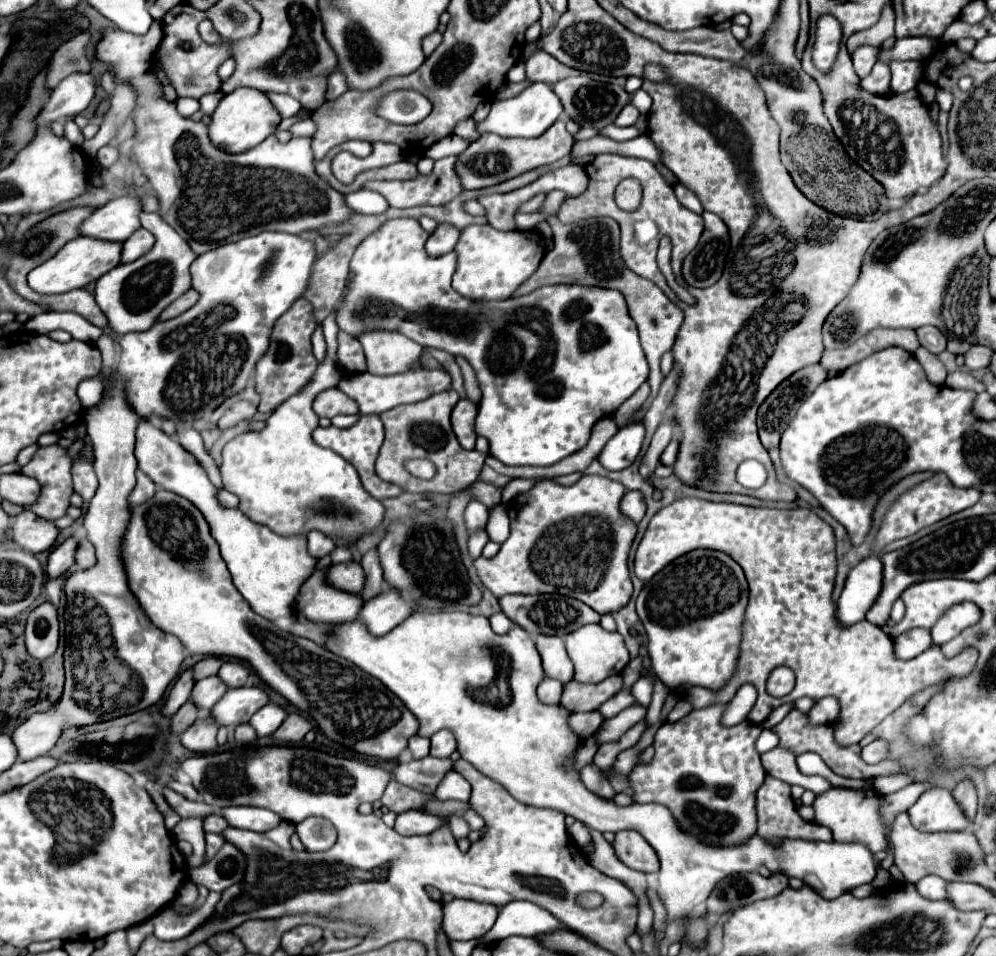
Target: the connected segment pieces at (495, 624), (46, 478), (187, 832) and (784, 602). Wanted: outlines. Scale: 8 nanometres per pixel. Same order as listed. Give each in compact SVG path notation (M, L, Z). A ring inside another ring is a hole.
M503 612L495 614L495 616L489 618L489 620L491 620L491 628L493 628L493 632L497 632L497 634L505 634L505 632L509 632L509 630L515 626Z
M59 444L39 448L33 460L21 468L21 472L41 484L41 498L37 498L37 504L23 506L23 510L31 510L45 520L57 520L65 516L65 510L69 508L69 496L73 494L71 460L65 448Z
M185 818L173 828L175 840L187 840L193 846L193 856L187 858L191 868L197 868L203 864L205 856L205 830L203 830L203 818Z
M681 498L673 504L661 508L657 512L635 554L635 576L643 582L649 582L661 568L665 568L675 558L683 556L689 550L709 548L727 552L737 564L743 568L747 582L749 582L749 604L743 618L743 638L739 646L739 660L731 680L719 688L717 692L701 686L691 686L685 690L685 700L693 706L693 710L701 710L713 704L725 704L733 698L735 690L749 682L757 688L759 700L755 702L753 710L749 712L749 722L761 724L765 718L783 704L791 704L797 698L809 696L811 700L821 700L825 696L833 696L839 700L841 712L837 724L833 726L837 744L857 744L863 736L867 736L885 716L889 716L895 708L899 708L909 696L915 692L931 686L941 684L949 676L965 676L973 670L977 662L977 650L965 648L963 654L947 660L939 646L933 646L919 654L913 660L897 660L893 656L893 640L875 624L867 620L857 622L853 626L845 626L837 620L837 606L832 600L833 582L837 572L837 558L835 558L835 536L827 522L823 522L815 512L809 508L793 508L793 510L773 510L773 508L751 508L739 504L725 504L725 502L707 502L699 498ZM775 666L789 666L795 672L797 684L789 696L773 698L765 692L765 682L769 672Z

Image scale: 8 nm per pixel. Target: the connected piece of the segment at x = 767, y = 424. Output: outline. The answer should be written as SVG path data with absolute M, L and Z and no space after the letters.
M807 366L807 368L801 368L797 370L791 378L787 378L783 384L779 384L767 398L765 402L759 406L759 414L757 414L757 426L759 426L759 438L761 438L761 444L767 448L775 468L779 470L779 438L783 434L783 430L787 428L789 420L795 416L797 408L801 406L803 400L797 400L797 398L803 398L803 396L809 396L821 382L825 382L829 378L829 372L823 368L823 366Z

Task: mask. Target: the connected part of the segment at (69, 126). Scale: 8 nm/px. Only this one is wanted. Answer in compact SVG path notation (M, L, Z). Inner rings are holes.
M69 121L65 126L65 137L74 146L80 146L84 142L81 129L77 129L77 125L74 121Z

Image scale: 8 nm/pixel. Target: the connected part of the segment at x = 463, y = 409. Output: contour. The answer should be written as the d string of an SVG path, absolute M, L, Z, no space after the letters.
M459 400L451 412L453 432L459 440L459 444L467 450L475 448L477 438L475 416L477 416L477 404L473 404L471 400Z

